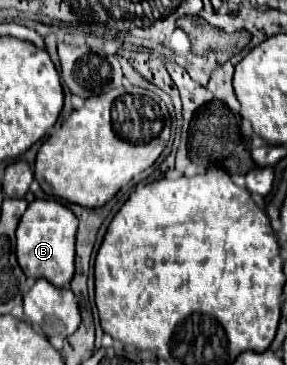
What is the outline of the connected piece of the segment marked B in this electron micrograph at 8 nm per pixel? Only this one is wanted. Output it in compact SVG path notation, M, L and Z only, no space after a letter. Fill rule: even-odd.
M34 200L20 218L16 230L16 258L28 278L46 278L58 288L70 284L74 276L74 242L78 218L56 200Z

